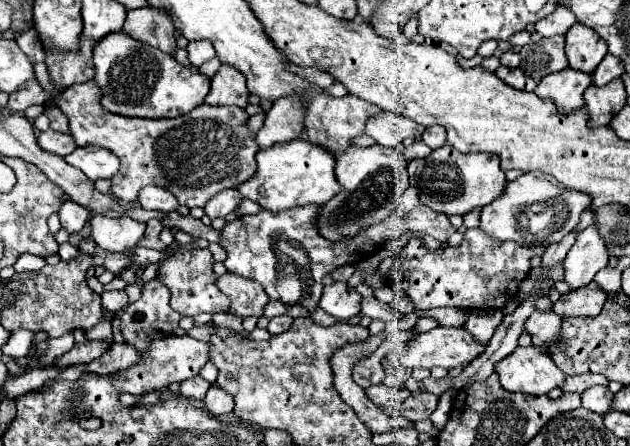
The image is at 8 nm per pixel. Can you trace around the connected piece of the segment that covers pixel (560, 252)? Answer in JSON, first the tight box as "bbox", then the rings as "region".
{"bbox":[542,230,576,266],"region":[[[572,230],[562,242],[558,242],[558,244],[552,244],[552,246],[548,246],[546,248],[546,252],[544,252],[544,256],[542,256],[542,264],[544,266],[552,266],[552,264],[558,264],[558,262],[562,262],[564,258],[566,258],[566,252],[568,252],[568,248],[576,242],[576,230]]]}

